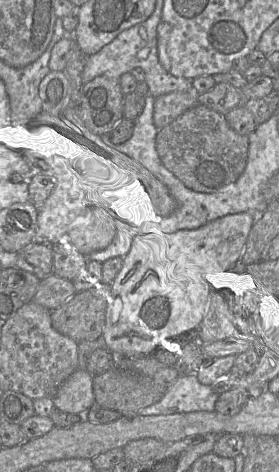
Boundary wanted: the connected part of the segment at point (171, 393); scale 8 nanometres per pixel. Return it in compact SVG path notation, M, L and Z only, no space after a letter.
M192 373L181 375L160 401L141 409L138 415L168 415L196 411L214 411L218 395L211 385L202 384Z

